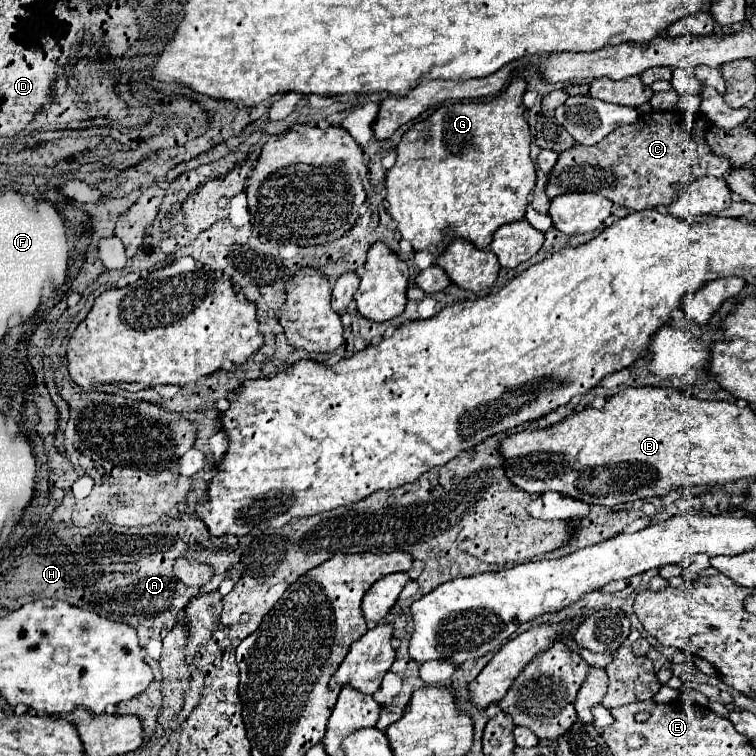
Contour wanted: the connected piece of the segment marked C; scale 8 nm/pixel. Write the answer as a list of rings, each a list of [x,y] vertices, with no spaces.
[[[647,111],[633,125],[617,127],[595,145],[575,145],[559,155],[547,181],[547,195],[553,199],[565,193],[591,191],[631,211],[653,209],[677,201],[681,187],[703,175],[725,177],[731,161],[709,151],[705,135],[709,119],[701,113]]]

